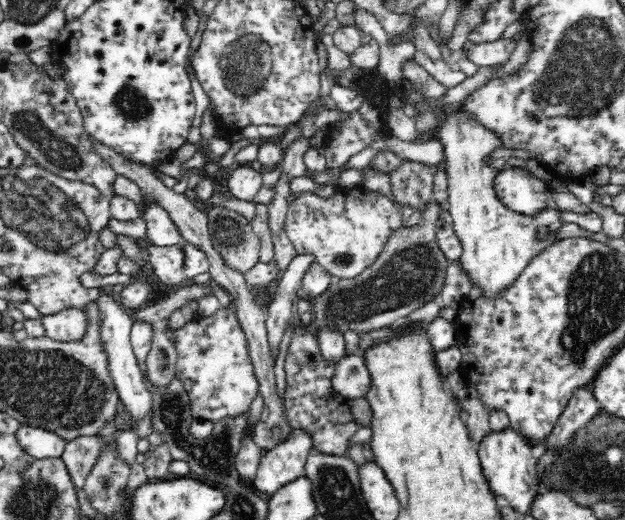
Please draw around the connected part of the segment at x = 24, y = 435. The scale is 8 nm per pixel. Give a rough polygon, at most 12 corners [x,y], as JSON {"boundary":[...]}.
{"boundary":[[22,422],[20,448],[36,458],[61,456],[66,439]]}

